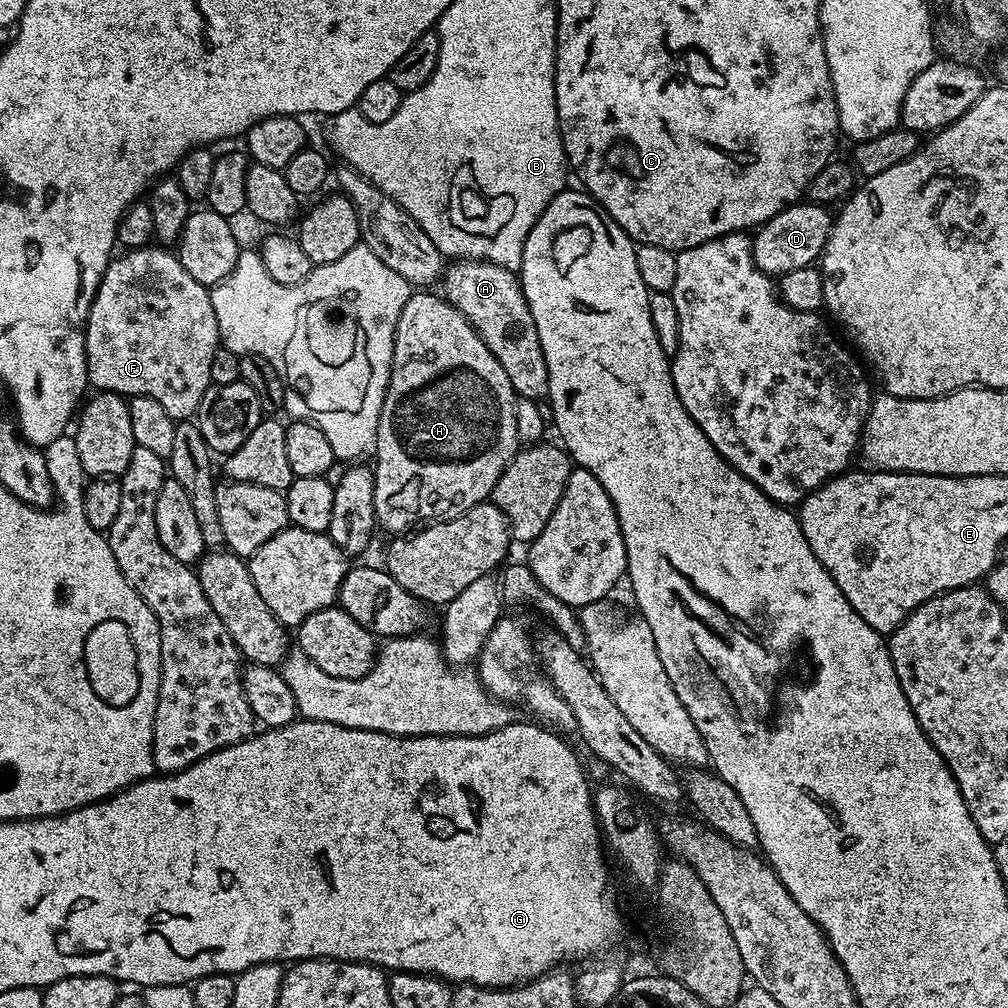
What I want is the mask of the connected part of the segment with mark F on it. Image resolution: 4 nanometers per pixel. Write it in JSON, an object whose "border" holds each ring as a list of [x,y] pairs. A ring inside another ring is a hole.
{"border":[[[149,246],[113,255],[90,306],[84,337],[88,383],[93,389],[117,392],[125,398],[154,398],[154,402],[159,402],[172,420],[179,422],[195,417],[200,409],[202,394],[206,394],[213,384],[210,366],[221,342],[211,291],[186,274],[179,255],[172,253],[171,256],[168,252],[171,251],[164,246]]]}

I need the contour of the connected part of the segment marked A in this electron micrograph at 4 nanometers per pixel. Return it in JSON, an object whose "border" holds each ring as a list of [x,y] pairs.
{"border":[[[457,259],[445,267],[442,277],[442,295],[452,303],[474,326],[474,330],[490,346],[490,354],[502,362],[502,370],[506,370],[506,378],[510,378],[512,388],[517,397],[522,399],[543,401],[548,394],[548,371],[546,358],[542,354],[542,342],[538,338],[538,326],[534,326],[534,314],[530,314],[530,306],[524,297],[524,287],[520,284],[519,275],[511,268],[503,268],[489,260]]]}

